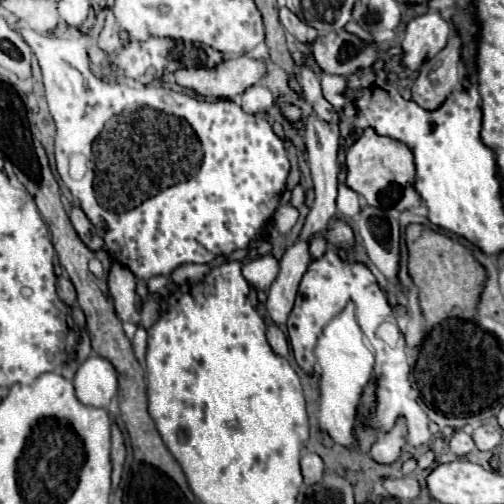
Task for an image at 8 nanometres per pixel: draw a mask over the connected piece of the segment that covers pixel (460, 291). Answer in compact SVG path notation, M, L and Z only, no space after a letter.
M410 224L406 228L406 244L410 252L408 272L420 290L420 308L424 312L426 332L430 332L446 318L472 320L476 316L476 308L486 282L486 270L474 258L474 254L464 244L420 224Z

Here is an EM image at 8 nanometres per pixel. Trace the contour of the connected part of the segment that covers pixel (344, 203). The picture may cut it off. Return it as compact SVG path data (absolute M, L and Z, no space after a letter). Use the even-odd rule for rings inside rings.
M340 184L338 188L338 210L348 218L358 216L362 210L360 196L354 190L350 190L346 184Z

